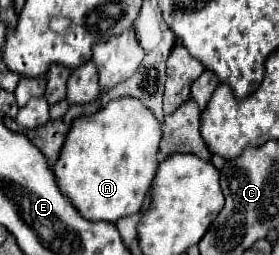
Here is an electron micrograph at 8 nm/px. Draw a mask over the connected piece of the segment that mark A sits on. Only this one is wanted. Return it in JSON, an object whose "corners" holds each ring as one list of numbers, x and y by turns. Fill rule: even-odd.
{"corners":[[133,97,109,101,93,115,77,117,61,147,57,163,51,167,61,193,89,221,115,223,121,217,141,211,145,193,157,173,157,151,161,125]]}

